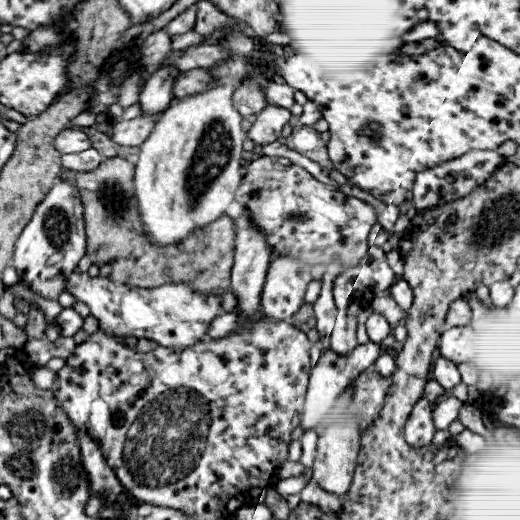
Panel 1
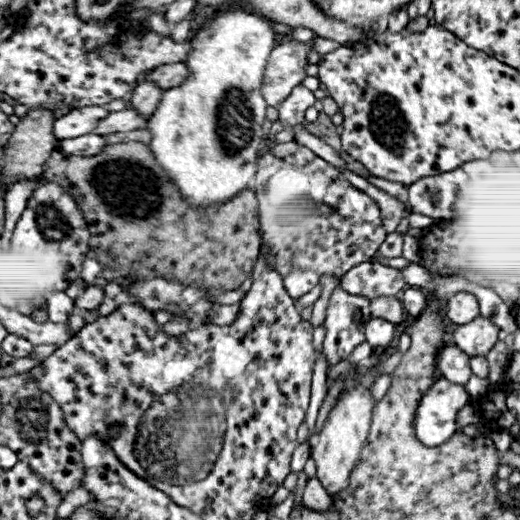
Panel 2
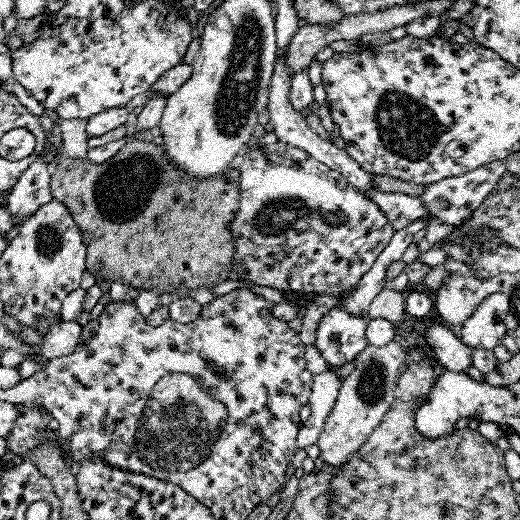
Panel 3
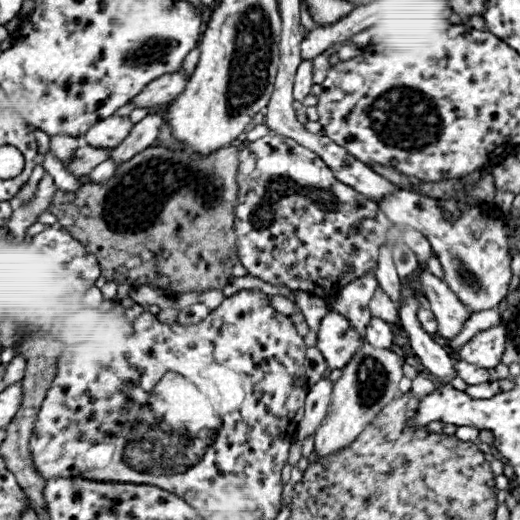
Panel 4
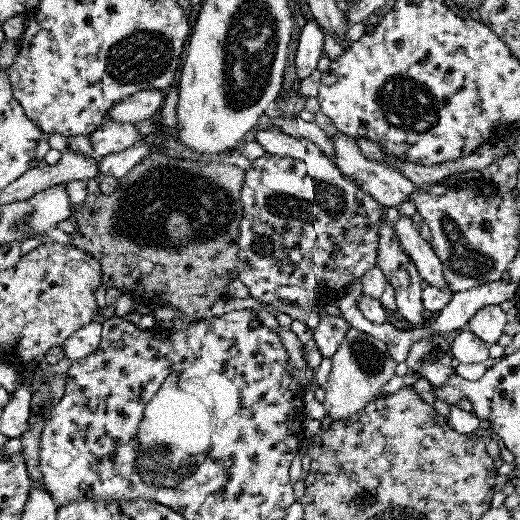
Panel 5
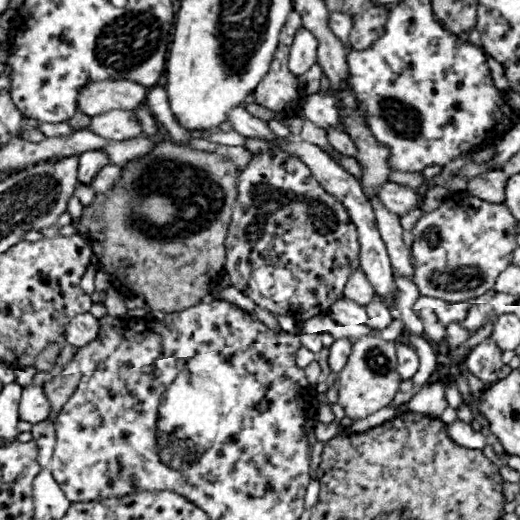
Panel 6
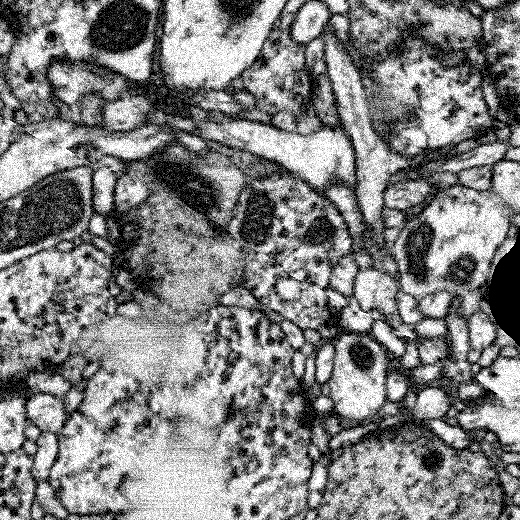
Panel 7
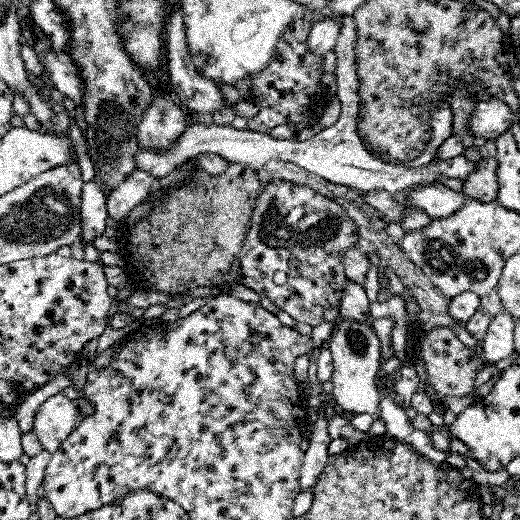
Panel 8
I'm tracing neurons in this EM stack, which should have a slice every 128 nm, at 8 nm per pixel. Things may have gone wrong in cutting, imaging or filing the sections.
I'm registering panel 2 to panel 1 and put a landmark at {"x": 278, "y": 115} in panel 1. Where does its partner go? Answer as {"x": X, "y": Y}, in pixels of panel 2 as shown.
{"x": 297, "y": 106}

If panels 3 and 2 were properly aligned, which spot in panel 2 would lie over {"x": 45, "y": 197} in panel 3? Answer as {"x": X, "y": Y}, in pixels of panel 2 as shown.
{"x": 37, "y": 190}

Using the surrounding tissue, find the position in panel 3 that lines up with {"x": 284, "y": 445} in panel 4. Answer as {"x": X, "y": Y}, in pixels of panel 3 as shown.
{"x": 289, "y": 437}

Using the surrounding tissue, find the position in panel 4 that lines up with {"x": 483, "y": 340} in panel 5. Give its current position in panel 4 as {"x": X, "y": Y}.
{"x": 484, "y": 364}

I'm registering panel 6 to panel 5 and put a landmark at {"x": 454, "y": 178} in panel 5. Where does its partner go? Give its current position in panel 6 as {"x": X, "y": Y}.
{"x": 444, "y": 191}

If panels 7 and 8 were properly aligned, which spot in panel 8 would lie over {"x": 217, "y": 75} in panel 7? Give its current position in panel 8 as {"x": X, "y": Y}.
{"x": 231, "y": 84}

